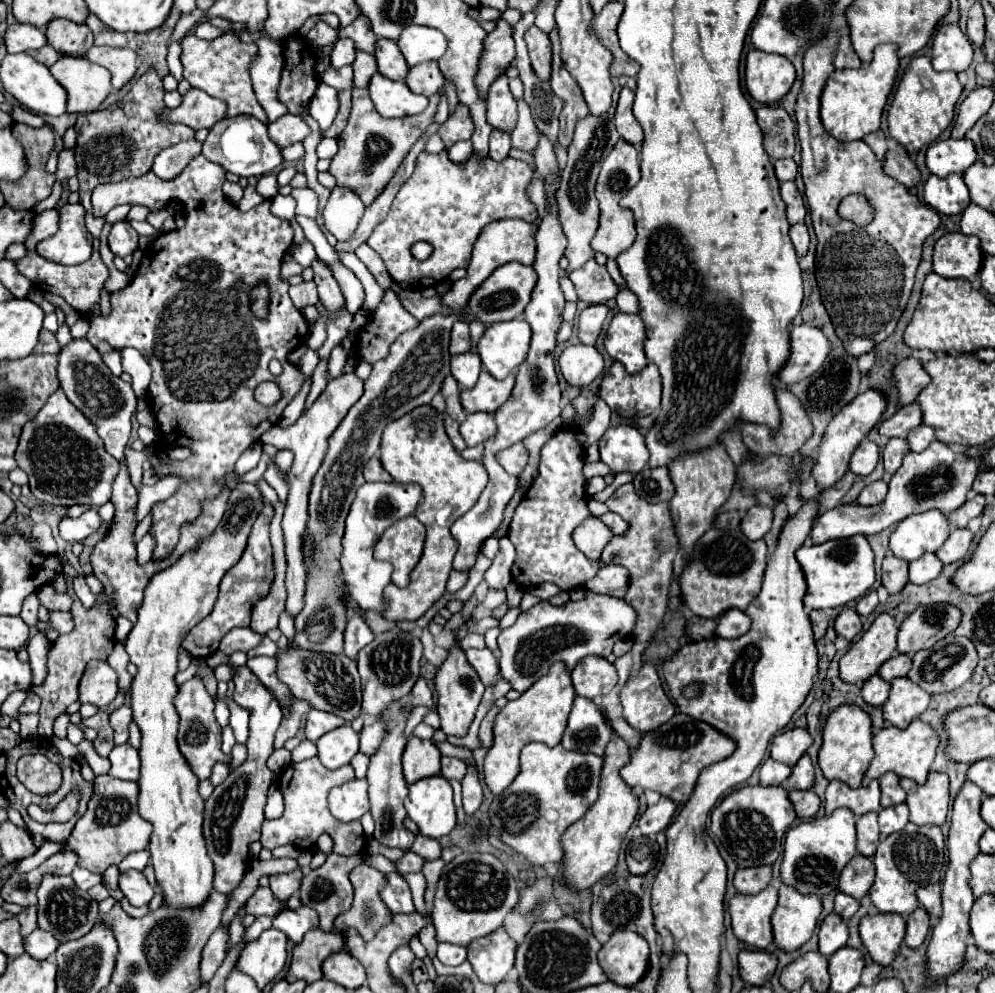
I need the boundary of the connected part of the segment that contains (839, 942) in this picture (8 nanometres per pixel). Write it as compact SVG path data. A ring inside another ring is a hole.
M830 913L828 917L824 917L824 921L820 923L820 953L824 957L830 957L834 951L842 949L848 941L848 925L844 919L840 919L840 915Z

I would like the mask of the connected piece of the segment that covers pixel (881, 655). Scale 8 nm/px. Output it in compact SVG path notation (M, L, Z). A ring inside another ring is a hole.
M880 613L870 629L840 659L840 677L848 683L858 683L876 675L878 667L896 651L896 633L896 619Z

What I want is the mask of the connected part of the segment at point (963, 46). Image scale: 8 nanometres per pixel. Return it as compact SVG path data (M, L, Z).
M940 25L932 41L932 67L962 73L972 63L972 43L956 25Z

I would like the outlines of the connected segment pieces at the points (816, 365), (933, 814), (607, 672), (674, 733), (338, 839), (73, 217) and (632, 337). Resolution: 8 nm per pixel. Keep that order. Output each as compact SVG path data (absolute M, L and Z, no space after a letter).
M812 325L794 327L790 331L790 341L792 355L788 367L784 367L784 371L780 371L778 375L778 381L782 381L784 385L798 383L800 379L816 373L830 353L830 341L820 329Z
M930 773L924 785L902 777L900 785L908 793L906 805L910 807L910 821L916 825L942 825L946 821L950 807L948 775Z
M588 657L574 667L572 681L578 695L594 699L610 693L618 683L618 675L614 665L604 657Z
M676 713L668 723L664 723L664 727L642 735L640 747L632 753L630 763L620 769L620 775L630 787L640 787L644 791L654 789L676 803L686 803L694 791L700 771L716 761L726 759L734 751L736 741L728 739L728 735L712 729L704 721Z
M318 757L290 763L280 775L278 775L278 789L284 795L284 813L280 819L264 821L260 843L266 849L276 849L280 845L294 845L298 849L316 847L316 841L322 833L328 833L334 839L334 851L340 855L354 855L364 849L364 831L360 821L352 823L340 823L338 819L332 819L332 813L328 809L328 793L332 787L342 785L344 781L354 777L352 765L344 765L336 771L326 769Z
M68 203L60 209L60 229L58 229L56 235L38 243L38 253L44 259L50 259L50 261L60 263L60 265L80 265L86 259L90 259L90 255L92 255L92 235L84 227L84 207L80 203L78 205Z
M616 313L604 337L604 347L614 361L620 361L628 373L638 373L648 365L644 355L646 329L640 315Z

